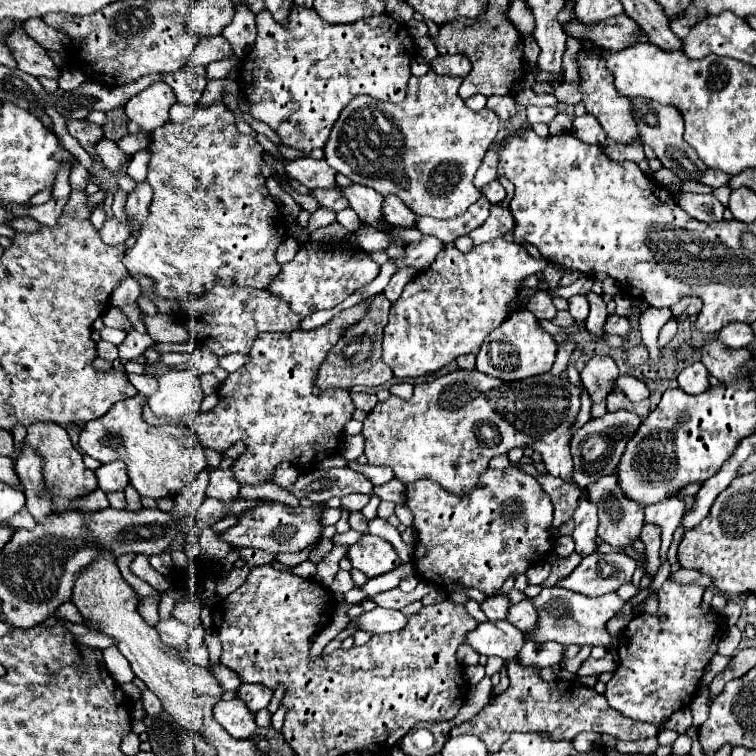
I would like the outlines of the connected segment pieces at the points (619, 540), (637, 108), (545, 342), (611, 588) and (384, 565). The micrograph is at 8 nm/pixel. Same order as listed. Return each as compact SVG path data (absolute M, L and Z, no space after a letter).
M613 474L601 476L595 484L587 486L587 498L589 502L599 506L599 538L605 544L611 544L615 548L625 548L625 546L631 546L633 538L639 538L643 528L643 508L621 492L617 476Z
M631 100L631 104L633 104L633 118L637 120L643 144L653 148L653 152L657 154L661 164L665 168L669 168L671 172L675 172L681 180L701 180L707 166L699 160L699 156L693 152L693 148L689 148L689 144L685 144L685 140L683 140L681 114L669 106L657 104L653 100Z
M517 308L509 320L505 320L499 328L495 328L485 342L481 344L481 350L477 354L477 370L501 378L501 380L521 380L529 376L537 376L543 372L549 372L555 362L557 344L545 330L539 328L537 318L527 308Z
M611 552L611 554L593 554L581 560L581 564L557 586L585 594L585 596L603 596L617 592L619 586L629 584L637 564L633 558Z
M361 536L347 552L347 558L353 568L363 572L367 578L375 578L395 570L401 560L395 554L393 546L379 536Z

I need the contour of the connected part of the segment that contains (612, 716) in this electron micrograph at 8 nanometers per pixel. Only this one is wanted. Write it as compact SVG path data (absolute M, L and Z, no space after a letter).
M511 658L505 662L507 676L509 676L509 688L497 696L489 708L479 712L471 722L465 722L461 726L451 728L451 736L461 736L461 734L473 734L485 742L489 752L499 752L503 742L509 738L513 732L537 732L537 734L547 734L551 740L573 740L579 732L599 732L599 734L609 734L617 740L645 740L657 736L657 728L651 724L639 722L639 720L625 720L617 710L609 708L607 700L603 694L597 694L593 688L583 686L581 682L575 680L555 680L555 682L545 682L539 676L539 668L535 666L523 666L519 664L517 658Z

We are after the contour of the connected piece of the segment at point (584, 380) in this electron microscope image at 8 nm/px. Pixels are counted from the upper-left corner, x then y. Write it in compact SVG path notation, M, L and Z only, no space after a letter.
M593 356L587 368L581 372L581 384L591 396L591 404L603 402L615 388L619 370L609 356Z

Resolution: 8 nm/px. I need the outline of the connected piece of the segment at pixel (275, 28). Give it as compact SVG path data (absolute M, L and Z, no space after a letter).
M293 6L289 16L289 24L281 26L269 16L269 12L261 12L257 18L257 40L251 50L243 58L239 86L243 98L251 104L251 116L259 122L265 122L275 130L285 146L297 148L309 154L313 148L323 148L329 132L345 108L345 104L357 94L371 94L373 98L385 102L401 102L405 98L407 80L411 76L409 62L417 54L417 46L409 36L403 24L383 24L383 20L367 22L357 20L353 24L329 24L317 16L315 10Z

